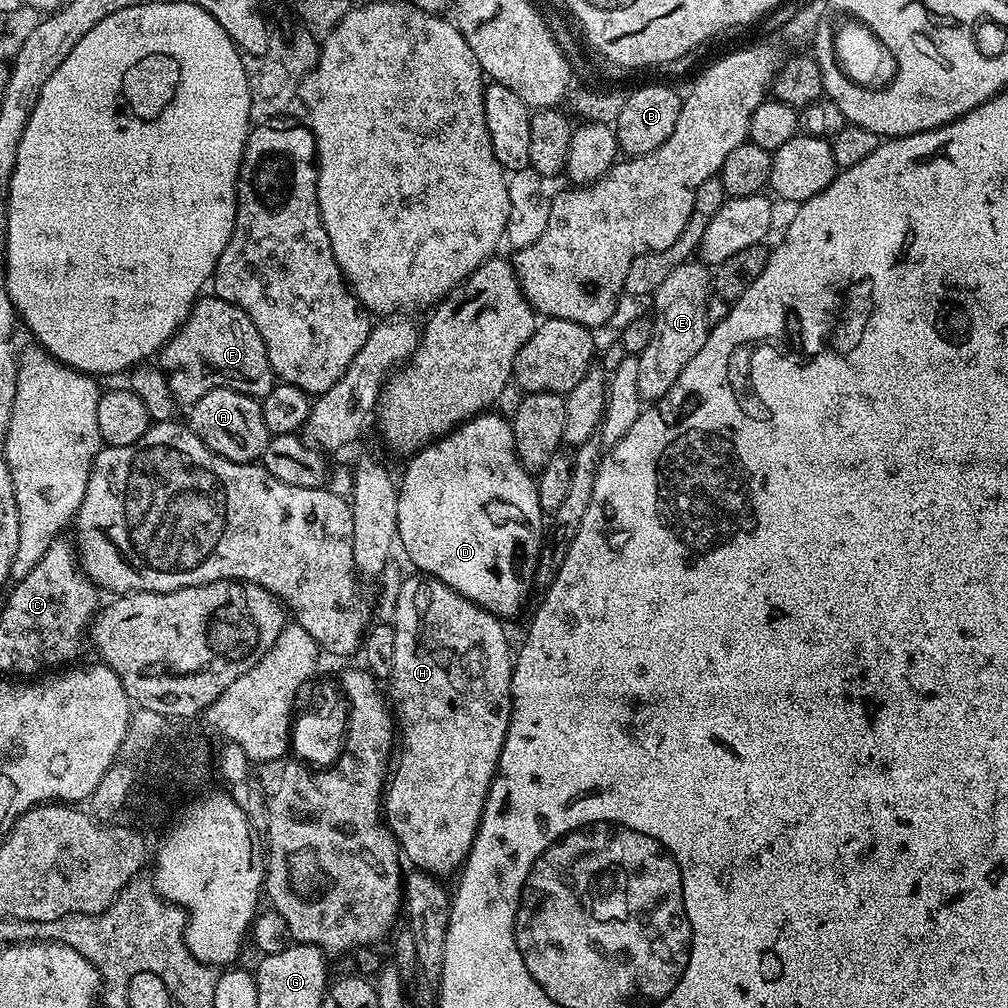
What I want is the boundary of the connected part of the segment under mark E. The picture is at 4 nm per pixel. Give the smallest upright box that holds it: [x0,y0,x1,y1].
[638,260,711,401]

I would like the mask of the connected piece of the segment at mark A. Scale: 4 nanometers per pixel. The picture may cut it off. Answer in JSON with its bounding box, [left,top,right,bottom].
[190,388,270,464]

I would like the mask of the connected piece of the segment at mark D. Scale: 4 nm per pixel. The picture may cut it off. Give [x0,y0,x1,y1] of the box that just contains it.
[396,410,545,618]

